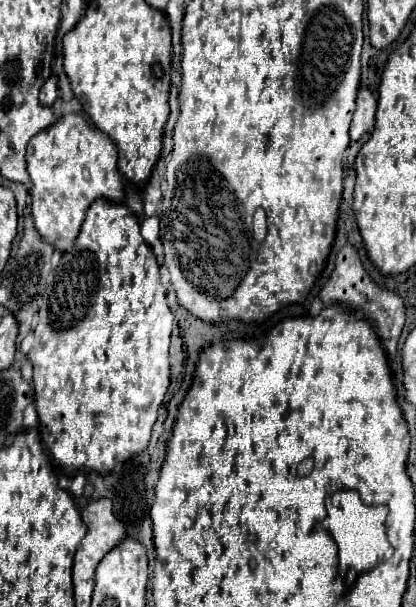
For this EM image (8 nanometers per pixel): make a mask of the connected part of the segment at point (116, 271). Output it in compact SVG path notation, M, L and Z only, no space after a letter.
M96 199L88 213L86 221L82 225L82 231L74 243L72 251L66 251L62 255L60 265L54 271L54 283L46 289L44 297L40 299L40 321L34 329L34 347L28 353L28 359L34 367L34 399L36 399L36 411L40 419L40 435L44 445L50 449L54 461L64 471L110 471L116 463L126 461L140 451L146 449L150 441L150 429L156 423L158 407L166 395L168 383L170 383L170 365L168 365L168 347L170 347L170 333L172 333L172 311L166 305L166 293L160 283L160 267L156 263L156 255L146 245L146 241L140 235L138 217L122 203L112 203L108 199Z

